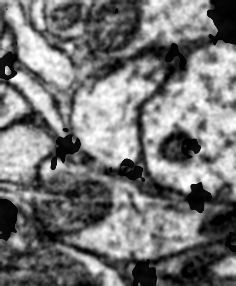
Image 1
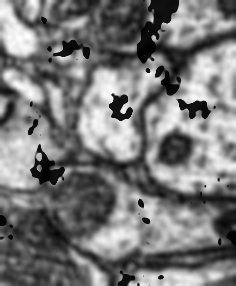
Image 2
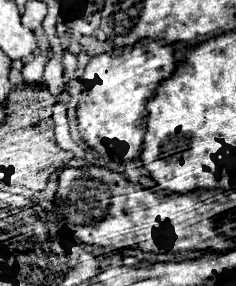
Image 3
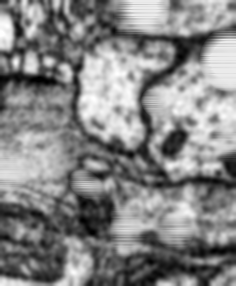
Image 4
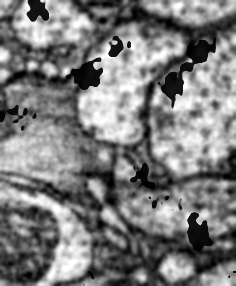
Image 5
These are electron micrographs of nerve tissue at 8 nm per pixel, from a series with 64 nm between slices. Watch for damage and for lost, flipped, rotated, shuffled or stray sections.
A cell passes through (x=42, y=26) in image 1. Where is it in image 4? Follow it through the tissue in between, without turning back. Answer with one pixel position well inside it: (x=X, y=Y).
(x=33, y=17)

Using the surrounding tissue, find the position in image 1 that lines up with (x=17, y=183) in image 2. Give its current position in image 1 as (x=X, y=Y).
(x=18, y=174)

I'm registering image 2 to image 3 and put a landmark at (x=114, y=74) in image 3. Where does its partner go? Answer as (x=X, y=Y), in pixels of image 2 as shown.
(x=115, y=81)

